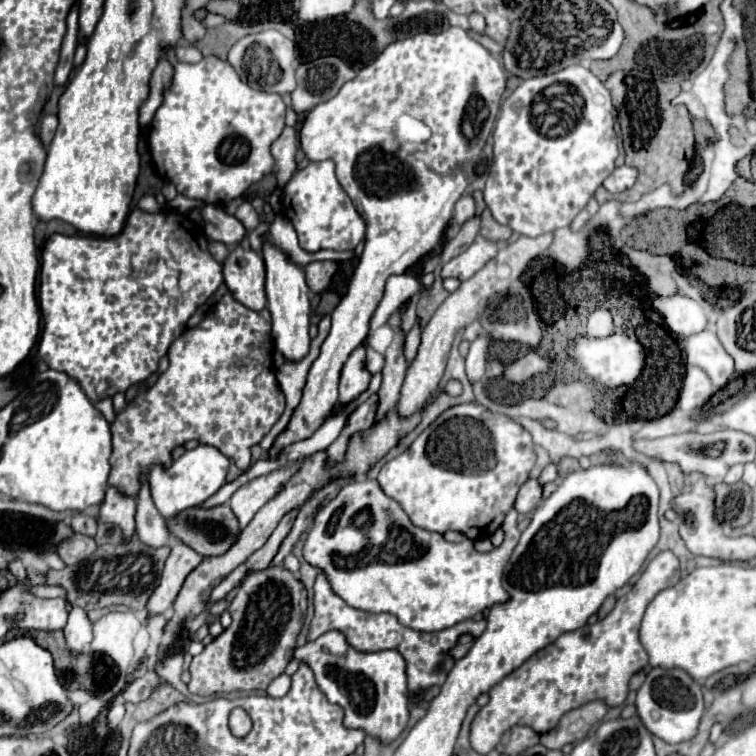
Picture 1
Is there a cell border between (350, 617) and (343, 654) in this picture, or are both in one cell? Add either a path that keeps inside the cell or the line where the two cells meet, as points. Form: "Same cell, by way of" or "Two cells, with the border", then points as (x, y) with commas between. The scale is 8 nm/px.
Two cells, with the border (308, 641), (317, 640), (326, 632), (338, 631), (346, 637), (346, 642), (358, 652), (374, 653), (392, 649), (397, 650), (399, 653)

